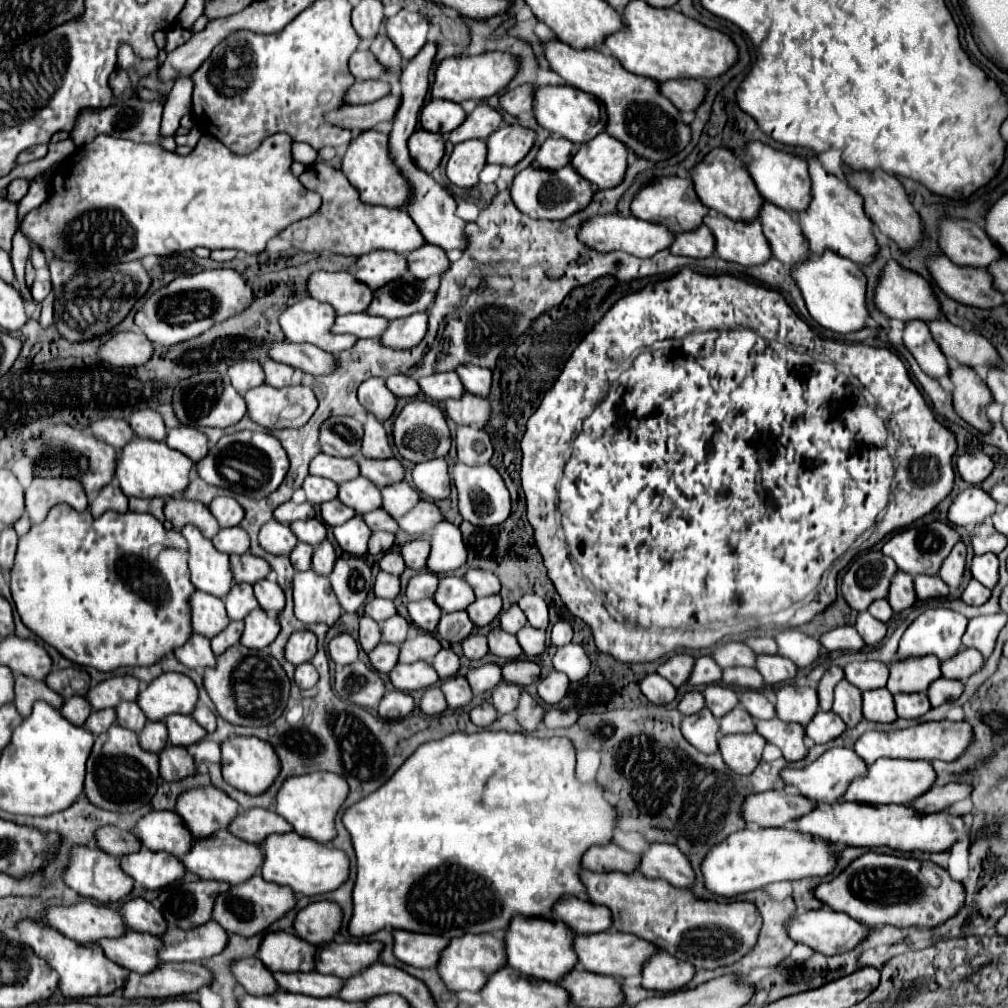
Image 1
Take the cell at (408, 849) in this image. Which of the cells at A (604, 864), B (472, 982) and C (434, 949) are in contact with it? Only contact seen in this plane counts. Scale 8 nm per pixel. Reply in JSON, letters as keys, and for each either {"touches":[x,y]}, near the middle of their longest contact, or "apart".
{"A":{"touches":[590,847]},"B":{"touches":[476,933]},"C":{"touches":[422,932]}}

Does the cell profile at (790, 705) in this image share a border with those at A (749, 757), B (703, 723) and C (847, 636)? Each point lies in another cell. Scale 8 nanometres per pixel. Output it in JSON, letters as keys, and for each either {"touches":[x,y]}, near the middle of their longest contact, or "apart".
{"A":"apart","B":"apart","C":"apart"}

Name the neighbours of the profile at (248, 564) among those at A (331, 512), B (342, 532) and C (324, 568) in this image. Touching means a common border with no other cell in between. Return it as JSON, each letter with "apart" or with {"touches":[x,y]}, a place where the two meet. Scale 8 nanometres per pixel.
{"A":"apart","B":"apart","C":"apart"}

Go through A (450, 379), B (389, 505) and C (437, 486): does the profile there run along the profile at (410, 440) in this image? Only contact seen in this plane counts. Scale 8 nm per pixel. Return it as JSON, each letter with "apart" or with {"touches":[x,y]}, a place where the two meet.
{"A":{"touches":[430,400]},"B":"apart","C":{"touches":[428,460]}}

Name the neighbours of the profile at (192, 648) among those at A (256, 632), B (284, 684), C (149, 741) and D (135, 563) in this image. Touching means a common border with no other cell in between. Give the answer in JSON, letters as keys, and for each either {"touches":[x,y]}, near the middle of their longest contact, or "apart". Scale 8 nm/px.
{"A":"apart","B":{"touches":[211,666]},"C":"apart","D":{"touches":[184,643]}}

